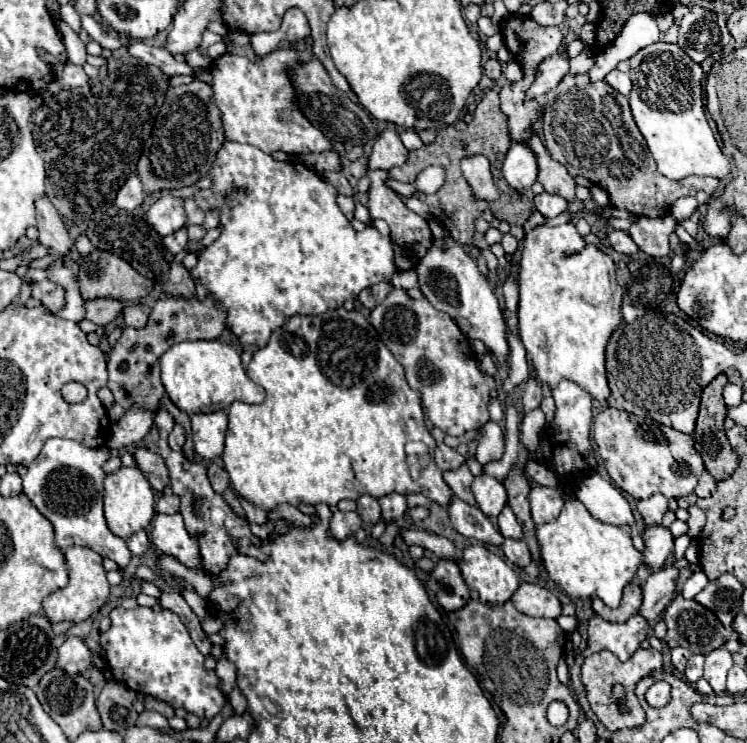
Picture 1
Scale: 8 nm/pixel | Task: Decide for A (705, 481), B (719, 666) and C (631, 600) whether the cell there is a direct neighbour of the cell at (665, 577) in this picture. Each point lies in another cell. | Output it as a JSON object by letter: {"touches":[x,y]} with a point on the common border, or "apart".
{"A":"apart","B":"apart","C":{"touches":[642,597]}}

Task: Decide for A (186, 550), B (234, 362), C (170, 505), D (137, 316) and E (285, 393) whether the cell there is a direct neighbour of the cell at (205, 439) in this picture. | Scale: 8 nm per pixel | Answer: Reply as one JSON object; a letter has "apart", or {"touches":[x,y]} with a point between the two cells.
{"A":"apart","B":{"touches":[208,412]},"C":"apart","D":"apart","E":{"touches":[224,435]}}

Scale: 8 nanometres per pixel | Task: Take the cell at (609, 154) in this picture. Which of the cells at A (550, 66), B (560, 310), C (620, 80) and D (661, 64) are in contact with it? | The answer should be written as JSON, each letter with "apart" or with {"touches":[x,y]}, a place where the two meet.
{"A":{"touches":[555,86]},"B":"apart","C":{"touches":[615,89]},"D":{"touches":[652,155]}}

